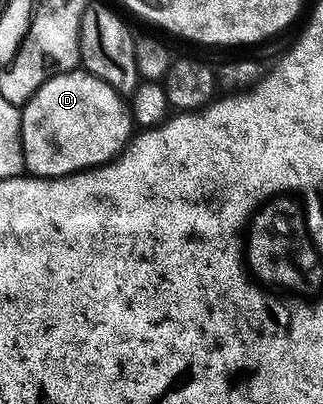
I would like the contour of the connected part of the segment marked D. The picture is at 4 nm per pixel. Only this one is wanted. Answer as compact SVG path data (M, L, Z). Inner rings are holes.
M82 69L53 76L21 107L23 165L40 179L56 179L102 167L122 153L132 134L128 100Z

